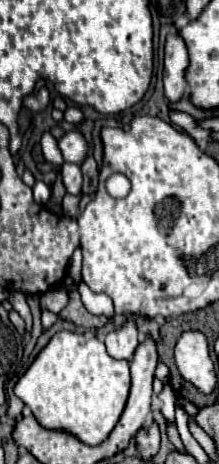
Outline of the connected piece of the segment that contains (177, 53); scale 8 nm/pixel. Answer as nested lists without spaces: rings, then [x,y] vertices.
[[[178,32],[168,34],[164,44],[164,94],[172,102],[180,100],[186,92],[186,68],[188,52],[182,36]]]

